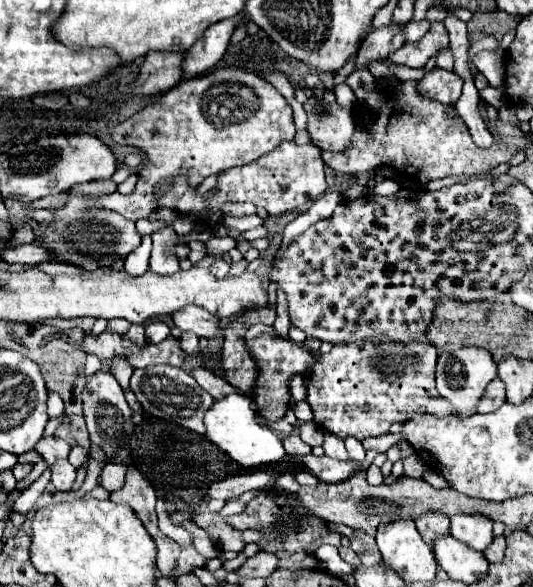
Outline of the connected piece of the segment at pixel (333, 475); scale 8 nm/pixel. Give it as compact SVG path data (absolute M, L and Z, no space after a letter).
M369 450L369 454L366 456L365 463L359 465L359 463L345 463L345 461L337 461L337 459L331 459L331 457L315 457L315 455L307 455L305 457L305 467L319 479L319 481L325 481L325 483L341 483L345 479L349 479L355 471L365 471L369 465L373 463L373 460L377 456L375 450Z

